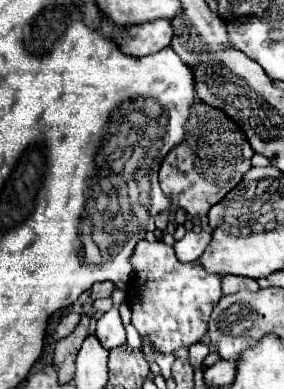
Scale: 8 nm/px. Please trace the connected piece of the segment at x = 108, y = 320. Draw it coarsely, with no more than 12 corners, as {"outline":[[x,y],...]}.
{"outline":[[116,288],[114,307],[96,325],[104,349],[126,343],[118,305],[126,293]]}

